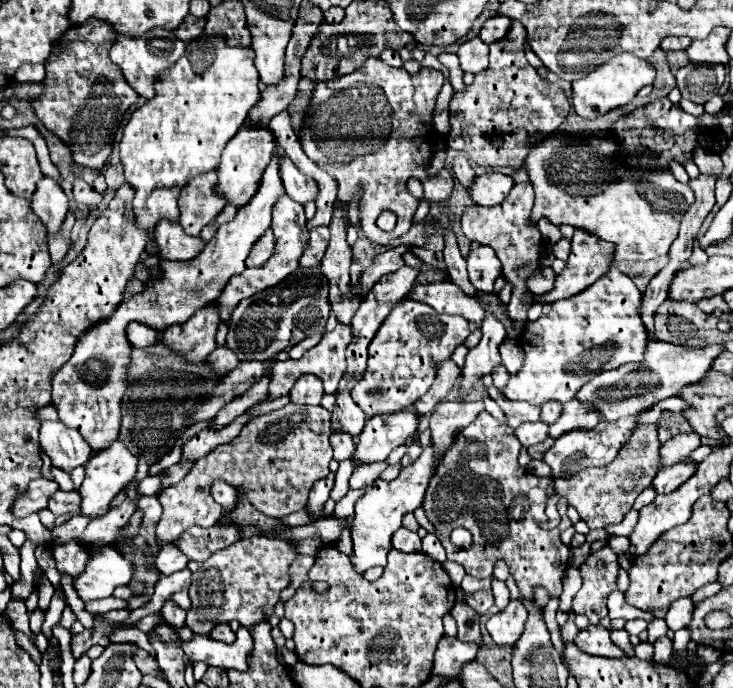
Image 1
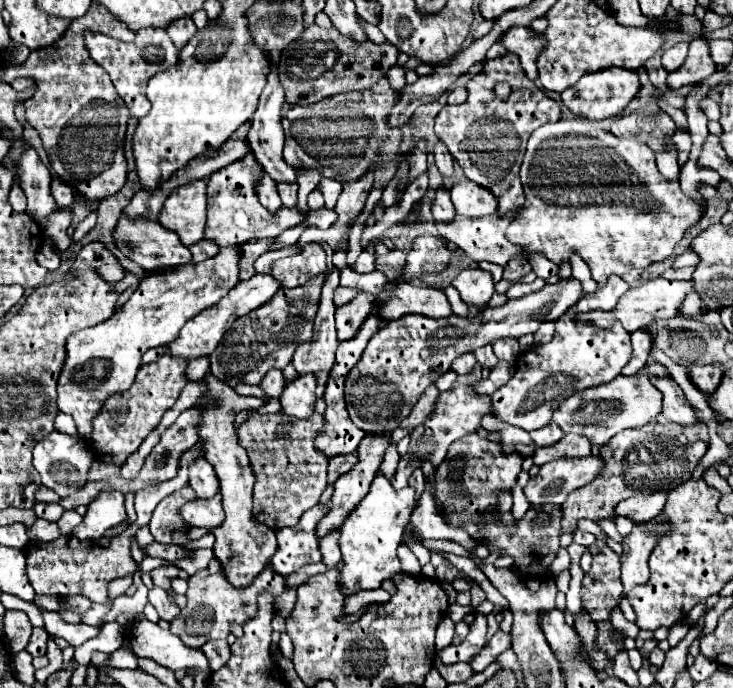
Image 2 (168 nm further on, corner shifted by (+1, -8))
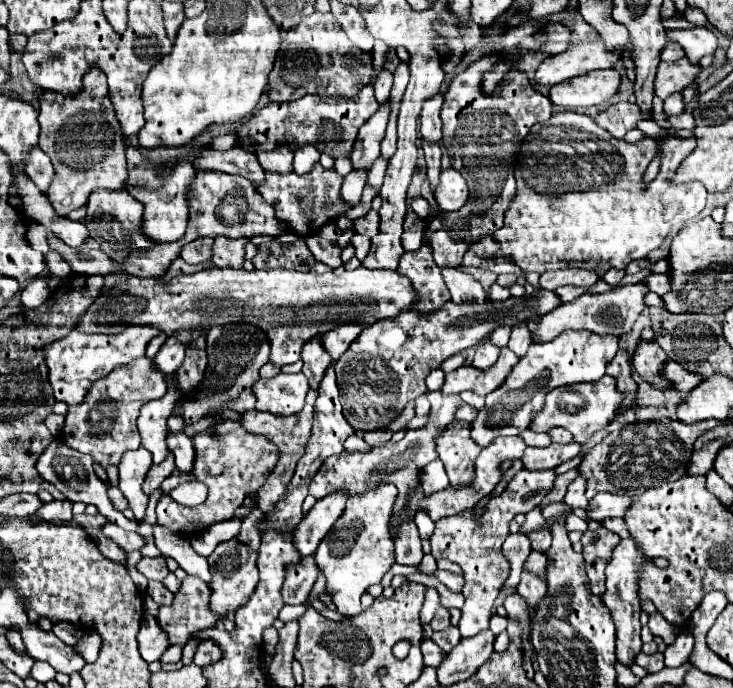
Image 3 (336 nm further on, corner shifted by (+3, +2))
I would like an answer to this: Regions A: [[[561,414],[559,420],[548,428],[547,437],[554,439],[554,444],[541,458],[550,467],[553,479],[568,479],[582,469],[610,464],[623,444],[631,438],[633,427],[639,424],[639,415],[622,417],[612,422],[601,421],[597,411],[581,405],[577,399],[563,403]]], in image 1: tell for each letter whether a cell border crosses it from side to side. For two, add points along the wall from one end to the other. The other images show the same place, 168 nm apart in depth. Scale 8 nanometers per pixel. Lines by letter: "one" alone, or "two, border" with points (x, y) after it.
A: two, border (600, 420), (588, 430), (574, 429), (567, 431), (555, 441)

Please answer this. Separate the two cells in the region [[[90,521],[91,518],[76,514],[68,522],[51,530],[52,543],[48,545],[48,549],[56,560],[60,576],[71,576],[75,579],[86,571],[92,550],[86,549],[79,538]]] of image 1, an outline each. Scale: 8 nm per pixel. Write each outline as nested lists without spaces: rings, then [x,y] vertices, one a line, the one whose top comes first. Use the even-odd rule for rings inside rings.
[[[81,514],[72,515],[72,518],[68,522],[55,526],[51,530],[52,543],[63,544],[64,542],[68,542],[68,540],[79,540],[83,531],[86,530],[86,526],[90,524],[90,521],[92,521],[91,518],[86,518],[86,516],[82,516]]]
[[[68,540],[63,544],[53,542],[48,545],[48,549],[56,560],[60,576],[71,576],[73,579],[86,571],[92,553],[92,550],[86,549],[79,540]]]

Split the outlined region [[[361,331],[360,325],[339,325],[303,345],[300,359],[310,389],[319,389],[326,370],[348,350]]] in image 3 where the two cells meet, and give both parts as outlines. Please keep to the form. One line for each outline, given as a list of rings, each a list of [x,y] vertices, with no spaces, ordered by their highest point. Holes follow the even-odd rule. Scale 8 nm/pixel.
[[[339,325],[333,330],[320,335],[320,346],[328,352],[328,357],[333,362],[348,350],[350,344],[361,334],[363,327],[360,325]]]
[[[315,337],[303,345],[300,359],[303,361],[303,374],[312,390],[319,389],[320,383],[333,361],[328,352],[320,346],[320,337]]]

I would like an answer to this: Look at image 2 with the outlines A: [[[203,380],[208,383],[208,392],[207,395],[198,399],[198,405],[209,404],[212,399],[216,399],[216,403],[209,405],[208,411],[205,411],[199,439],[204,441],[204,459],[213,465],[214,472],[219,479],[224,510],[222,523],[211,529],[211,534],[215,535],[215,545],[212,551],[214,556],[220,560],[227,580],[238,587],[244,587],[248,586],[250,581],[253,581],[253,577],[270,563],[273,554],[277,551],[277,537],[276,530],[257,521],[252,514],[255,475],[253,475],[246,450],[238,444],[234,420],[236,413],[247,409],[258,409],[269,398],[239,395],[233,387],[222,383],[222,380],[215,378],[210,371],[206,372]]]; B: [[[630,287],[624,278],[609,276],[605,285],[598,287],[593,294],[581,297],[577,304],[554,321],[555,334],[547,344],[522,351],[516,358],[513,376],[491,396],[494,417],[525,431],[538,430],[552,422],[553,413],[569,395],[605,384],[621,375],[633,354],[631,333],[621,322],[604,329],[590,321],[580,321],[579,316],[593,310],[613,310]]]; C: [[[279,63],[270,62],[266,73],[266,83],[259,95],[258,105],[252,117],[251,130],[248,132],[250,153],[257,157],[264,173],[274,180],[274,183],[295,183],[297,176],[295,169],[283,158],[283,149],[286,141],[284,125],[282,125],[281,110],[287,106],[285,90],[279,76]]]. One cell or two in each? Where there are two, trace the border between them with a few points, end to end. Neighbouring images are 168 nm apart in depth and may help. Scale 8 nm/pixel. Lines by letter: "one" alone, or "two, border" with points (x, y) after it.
A: one
B: one
C: one

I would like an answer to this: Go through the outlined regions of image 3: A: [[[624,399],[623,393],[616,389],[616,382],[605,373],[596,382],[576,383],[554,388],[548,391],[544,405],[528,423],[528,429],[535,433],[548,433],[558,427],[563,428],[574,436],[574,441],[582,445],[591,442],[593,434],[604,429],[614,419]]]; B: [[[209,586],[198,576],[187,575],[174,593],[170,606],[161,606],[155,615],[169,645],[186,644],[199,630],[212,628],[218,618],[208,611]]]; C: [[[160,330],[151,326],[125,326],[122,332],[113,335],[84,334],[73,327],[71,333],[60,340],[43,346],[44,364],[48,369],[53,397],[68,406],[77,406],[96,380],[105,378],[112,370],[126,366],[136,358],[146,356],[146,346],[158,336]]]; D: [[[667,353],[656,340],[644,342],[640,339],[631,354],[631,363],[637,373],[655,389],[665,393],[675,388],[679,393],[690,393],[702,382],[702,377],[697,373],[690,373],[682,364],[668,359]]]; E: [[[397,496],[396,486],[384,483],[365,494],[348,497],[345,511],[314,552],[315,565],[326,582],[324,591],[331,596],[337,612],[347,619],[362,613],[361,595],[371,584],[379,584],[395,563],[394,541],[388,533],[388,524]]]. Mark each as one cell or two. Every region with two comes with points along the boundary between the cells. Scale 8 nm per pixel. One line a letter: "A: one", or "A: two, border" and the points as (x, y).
A: one
B: one
C: one
D: two, border (667, 358), (659, 369), (659, 374), (672, 387)
E: one

